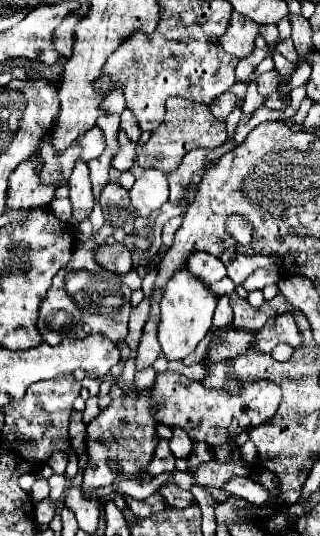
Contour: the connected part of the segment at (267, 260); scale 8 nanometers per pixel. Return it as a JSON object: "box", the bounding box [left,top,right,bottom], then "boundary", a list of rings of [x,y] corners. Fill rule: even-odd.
{"box":[221,249,282,285],"boundary":[[[227,249],[221,255],[221,261],[227,267],[227,277],[239,285],[247,279],[247,275],[255,269],[282,270],[282,260],[277,257],[268,257],[263,255],[243,255],[235,249]]]}

